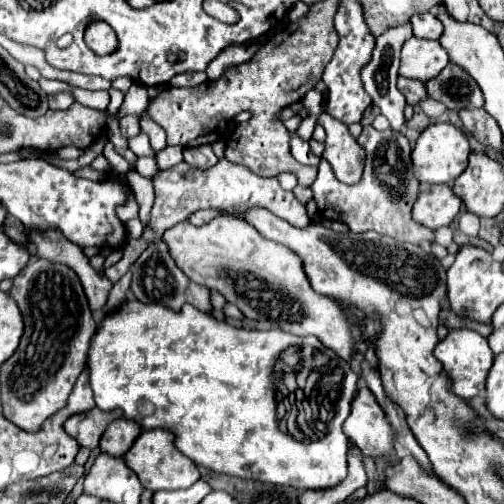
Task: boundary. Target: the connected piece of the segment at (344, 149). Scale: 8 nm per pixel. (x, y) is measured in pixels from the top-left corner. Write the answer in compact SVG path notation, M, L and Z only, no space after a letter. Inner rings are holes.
M328 113L318 117L318 125L322 125L326 131L324 157L332 165L336 179L346 185L358 183L364 169L364 149L360 149L356 139L350 135L348 125L336 121Z

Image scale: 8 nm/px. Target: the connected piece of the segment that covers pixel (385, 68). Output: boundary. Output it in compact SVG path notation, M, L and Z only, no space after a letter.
M406 23L406 25L398 25L394 27L392 31L388 29L386 33L382 33L378 39L376 39L376 49L374 49L374 55L372 55L372 61L362 69L362 83L364 83L364 89L366 93L374 99L374 103L378 105L380 113L390 121L390 129L392 131L402 131L406 119L404 119L404 105L406 105L406 99L404 95L398 91L396 87L396 77L398 77L398 61L400 61L400 49L404 45L406 39L412 37L412 25Z

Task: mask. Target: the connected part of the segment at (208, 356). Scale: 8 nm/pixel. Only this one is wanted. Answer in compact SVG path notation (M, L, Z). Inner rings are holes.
M128 301L124 303L116 313L110 313L104 317L100 323L96 335L92 337L90 343L90 357L88 357L88 367L90 367L90 385L94 391L94 401L96 407L102 411L112 411L112 409L122 409L126 419L132 419L142 425L142 429L168 429L176 435L176 449L190 457L196 465L202 465L210 471L232 475L232 477L242 477L242 479L254 479L262 483L272 483L272 485L292 485L296 489L328 489L340 483L346 477L346 455L348 455L348 437L342 431L342 423L350 415L350 403L354 401L358 393L358 375L352 371L350 363L344 361L342 357L336 357L332 349L324 347L316 337L312 335L292 335L284 333L282 329L270 329L270 331L260 331L260 329L244 329L244 327L232 327L226 321L218 321L212 315L192 307L184 305L182 311L172 311L164 305L156 303L140 303L140 301ZM288 349L300 349L304 353L304 361L300 361L300 397L284 397L284 409L280 409L280 401L276 401L276 365L280 365L280 357L288 353Z

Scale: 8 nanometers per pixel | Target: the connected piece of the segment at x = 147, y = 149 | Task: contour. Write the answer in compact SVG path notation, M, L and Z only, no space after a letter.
M140 133L140 135L136 135L136 137L130 137L130 149L138 155L138 157L142 157L142 155L148 155L148 157L154 157L156 153L152 151L152 147L150 147L150 141L148 141L148 135L146 133Z

